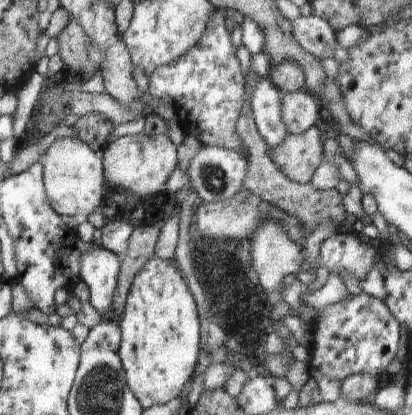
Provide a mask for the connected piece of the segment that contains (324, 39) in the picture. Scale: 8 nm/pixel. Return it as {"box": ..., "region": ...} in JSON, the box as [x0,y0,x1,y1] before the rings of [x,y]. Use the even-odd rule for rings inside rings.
{"box":[290,16,338,57],"region":[[[299,16],[290,21],[291,33],[295,41],[313,57],[332,57],[334,47],[338,44],[336,30],[331,29],[328,21],[319,16]]]}

